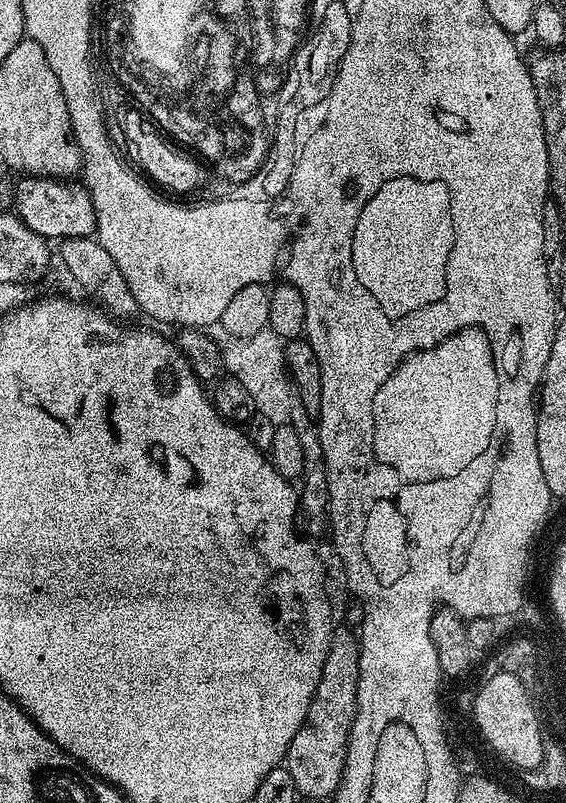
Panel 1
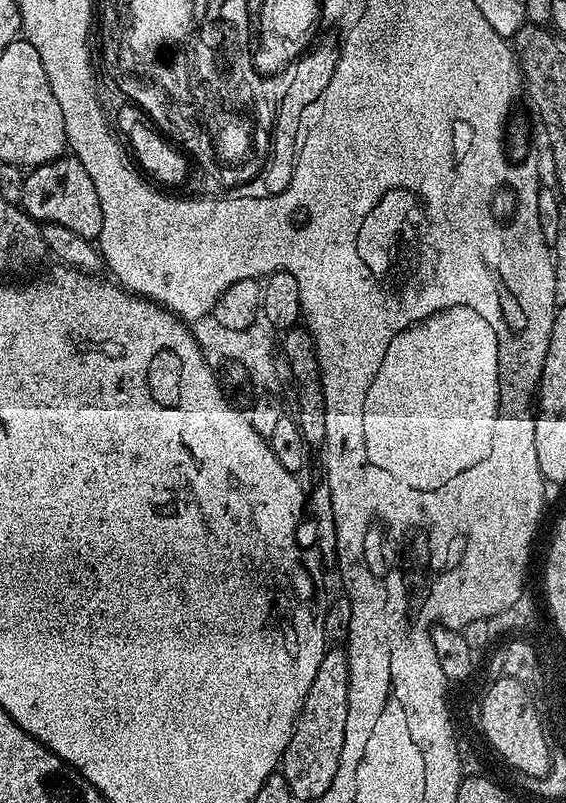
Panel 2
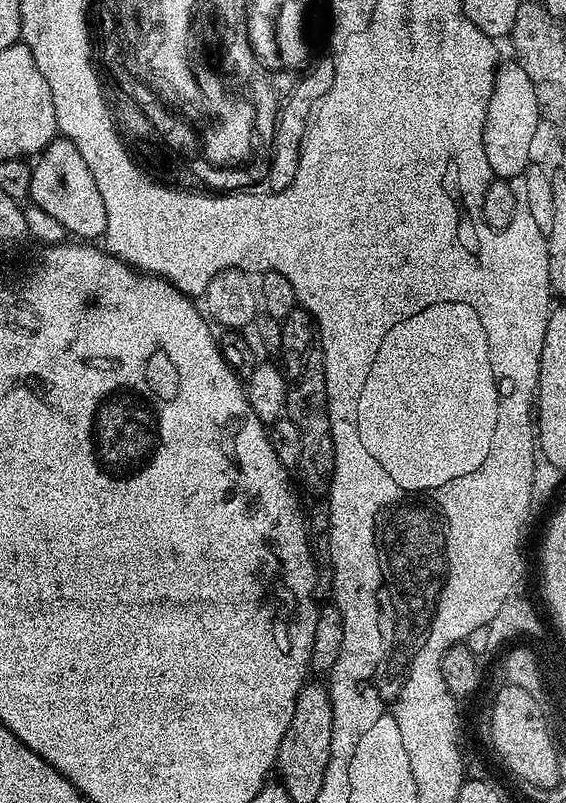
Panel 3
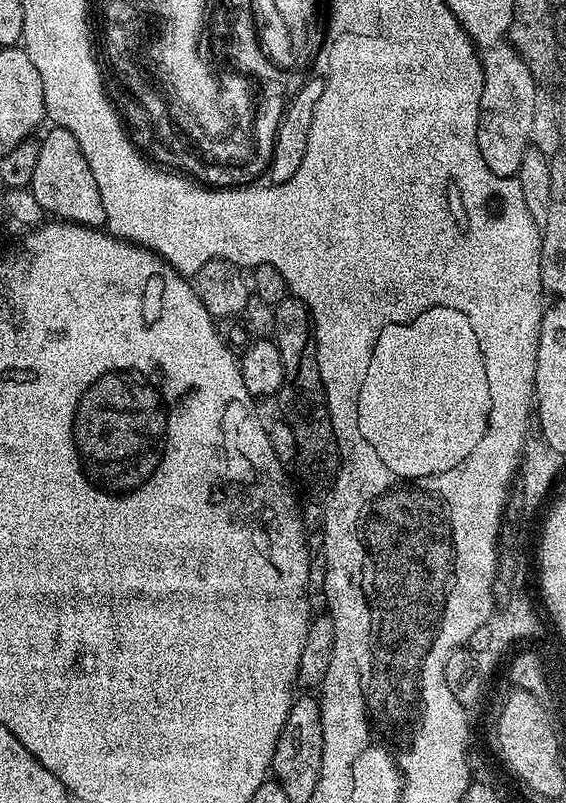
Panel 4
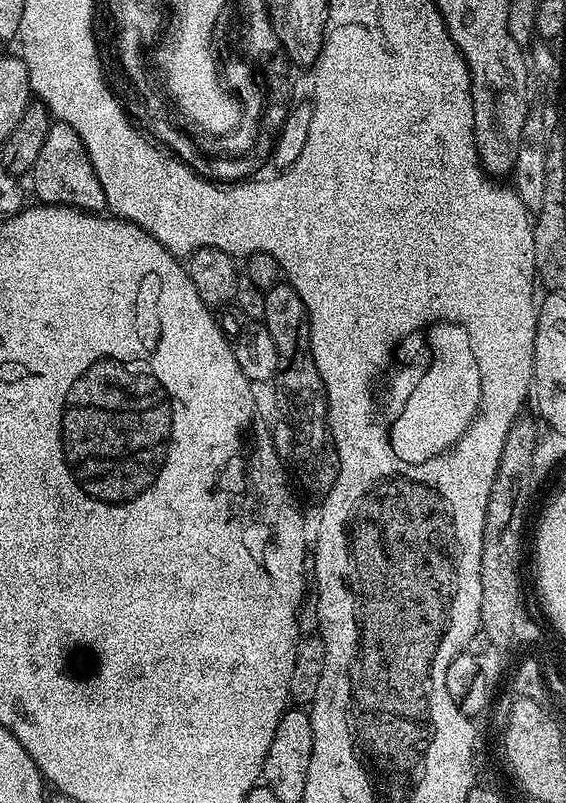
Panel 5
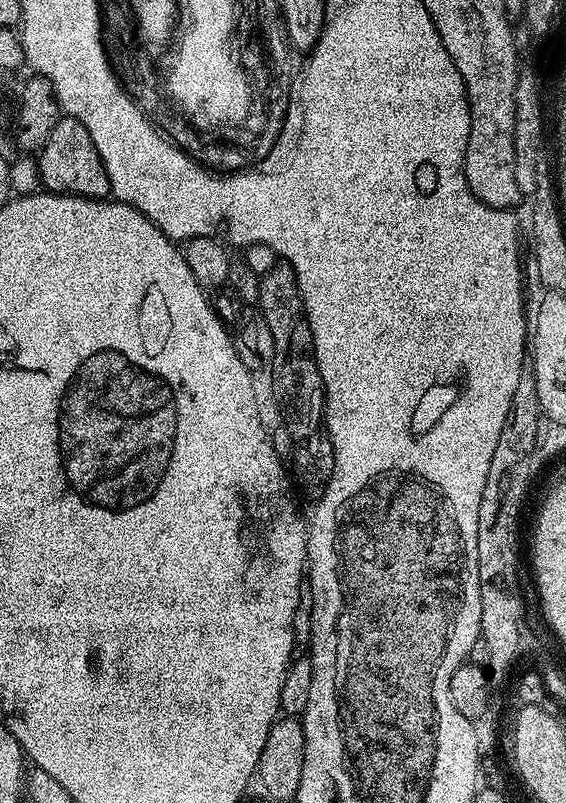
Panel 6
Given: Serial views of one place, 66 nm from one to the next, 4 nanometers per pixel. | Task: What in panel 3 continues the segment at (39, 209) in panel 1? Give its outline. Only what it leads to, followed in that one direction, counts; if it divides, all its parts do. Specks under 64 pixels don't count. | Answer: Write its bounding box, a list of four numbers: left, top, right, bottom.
[30,134,106,242]

